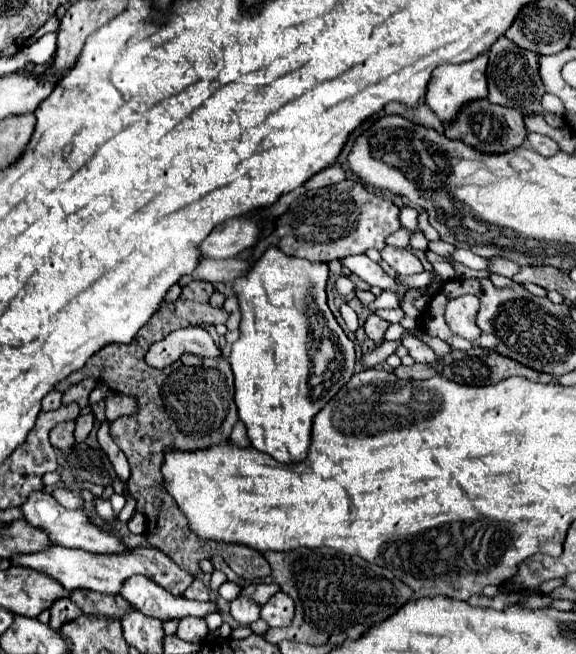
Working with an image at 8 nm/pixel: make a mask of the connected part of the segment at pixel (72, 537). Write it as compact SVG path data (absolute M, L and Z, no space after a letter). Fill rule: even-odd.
M38 490L32 492L26 502L20 506L22 510L22 518L26 522L30 522L32 526L46 530L50 540L56 542L58 546L66 546L66 548L80 548L80 550L88 550L88 552L98 552L98 554L112 554L112 552L126 552L126 546L122 540L118 540L114 534L100 530L98 526L94 526L88 516L82 510L66 510L64 506L60 506L48 492Z

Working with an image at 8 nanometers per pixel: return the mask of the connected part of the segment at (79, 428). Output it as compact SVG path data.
M84 414L76 418L76 444L82 444L94 426L94 414Z

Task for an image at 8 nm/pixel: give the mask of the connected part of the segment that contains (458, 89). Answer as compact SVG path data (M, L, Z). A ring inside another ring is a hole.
M480 54L464 64L442 64L432 72L430 84L426 88L426 104L442 122L450 122L452 114L456 114L456 110L464 106L464 102L470 102L472 98L486 98L486 66L488 54Z

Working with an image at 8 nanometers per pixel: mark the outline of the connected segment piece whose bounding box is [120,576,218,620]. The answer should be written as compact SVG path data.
M146 576L128 578L122 584L120 596L126 598L142 614L158 620L184 618L184 616L204 618L206 614L218 610L216 604L212 602L192 602L186 600L184 596L174 596Z

